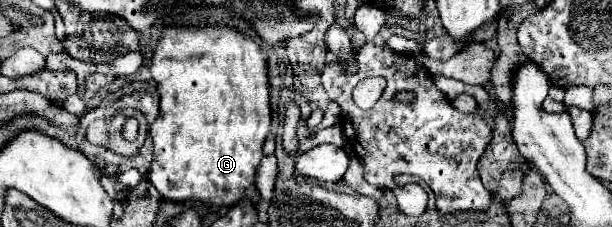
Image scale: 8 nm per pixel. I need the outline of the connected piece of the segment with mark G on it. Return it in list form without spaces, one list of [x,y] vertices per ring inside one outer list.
[[[189,27],[163,29],[163,39],[157,43],[151,75],[157,83],[161,107],[159,117],[149,127],[153,139],[153,163],[149,181],[163,199],[173,203],[201,201],[211,211],[231,207],[241,199],[259,205],[259,191],[255,187],[257,167],[263,159],[263,143],[271,129],[269,83],[267,83],[267,55],[259,45],[227,27]]]

